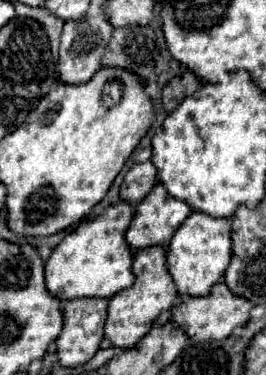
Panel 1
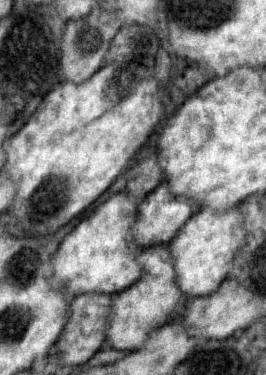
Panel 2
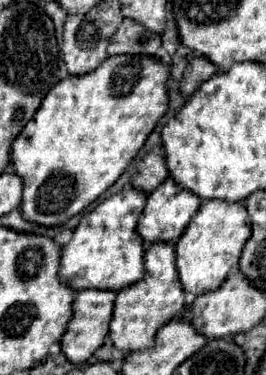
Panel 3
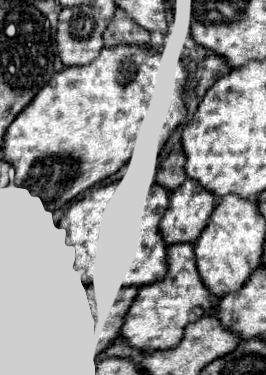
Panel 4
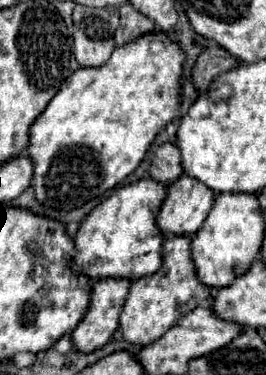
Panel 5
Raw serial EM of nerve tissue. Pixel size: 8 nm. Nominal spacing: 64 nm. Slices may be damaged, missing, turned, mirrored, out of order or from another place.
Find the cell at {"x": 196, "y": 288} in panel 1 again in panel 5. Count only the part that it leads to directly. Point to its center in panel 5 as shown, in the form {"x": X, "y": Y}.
{"x": 230, "y": 239}

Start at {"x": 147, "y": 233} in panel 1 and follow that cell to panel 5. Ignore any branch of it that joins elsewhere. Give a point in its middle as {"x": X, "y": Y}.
{"x": 189, "y": 204}

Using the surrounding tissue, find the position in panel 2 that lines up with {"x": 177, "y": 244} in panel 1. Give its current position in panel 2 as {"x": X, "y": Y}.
{"x": 175, "y": 246}

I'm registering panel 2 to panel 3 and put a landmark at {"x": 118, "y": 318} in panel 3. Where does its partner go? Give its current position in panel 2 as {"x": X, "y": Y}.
{"x": 120, "y": 318}

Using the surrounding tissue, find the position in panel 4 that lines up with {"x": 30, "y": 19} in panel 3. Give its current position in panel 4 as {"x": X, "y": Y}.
{"x": 20, "y": 23}

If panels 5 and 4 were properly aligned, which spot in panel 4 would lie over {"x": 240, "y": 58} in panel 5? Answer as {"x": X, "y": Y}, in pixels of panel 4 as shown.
{"x": 241, "y": 58}

